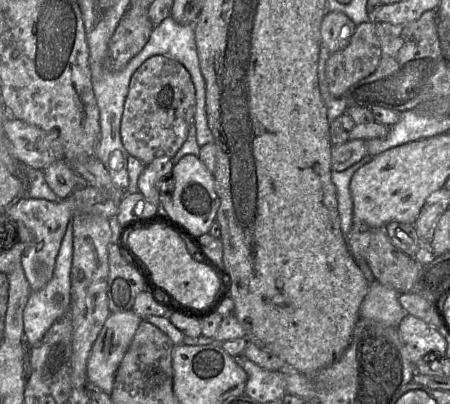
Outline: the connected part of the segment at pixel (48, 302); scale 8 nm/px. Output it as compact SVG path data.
M71 220L71 222L67 226L65 235L61 243L61 246L60 246L60 249L56 258L54 273L51 280L43 289L31 293L24 309L24 313L23 313L24 333L26 336L27 343L31 347L37 345L41 341L45 333L53 325L53 323L57 321L58 319L60 319L65 314L67 314L70 309L72 261L73 261L73 225L72 225L72 220Z

